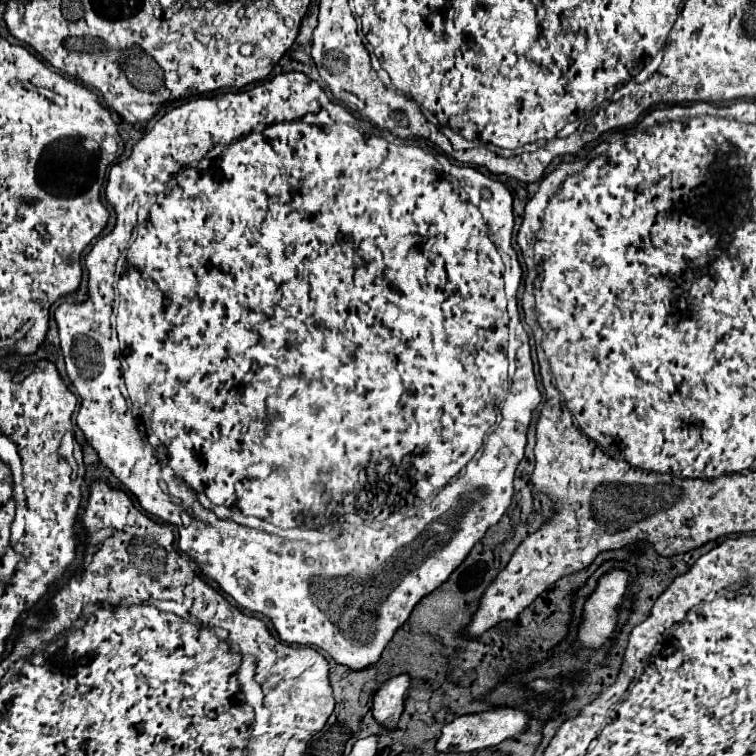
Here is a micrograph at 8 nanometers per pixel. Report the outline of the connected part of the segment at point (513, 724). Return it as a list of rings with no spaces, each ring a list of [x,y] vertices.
[[[499,708],[493,712],[483,712],[483,714],[471,714],[471,716],[459,716],[451,724],[443,728],[441,738],[435,744],[437,752],[473,752],[479,748],[489,748],[497,746],[503,740],[521,734],[529,722],[529,712],[525,710],[513,710],[513,708]]]

